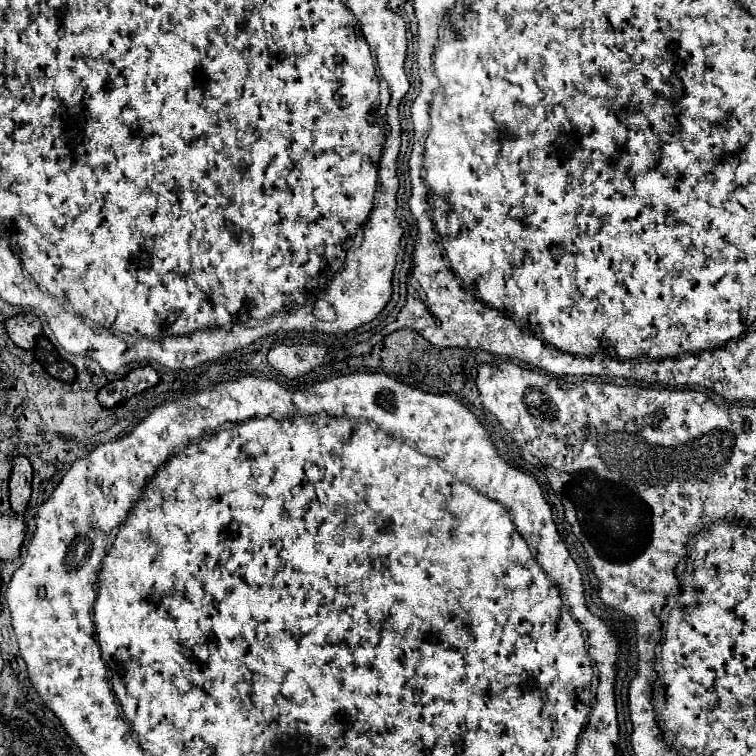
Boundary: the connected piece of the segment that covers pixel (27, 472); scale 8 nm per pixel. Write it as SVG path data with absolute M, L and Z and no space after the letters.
M15 453L11 459L11 477L9 477L9 491L11 491L11 509L19 515L25 513L29 495L31 495L31 479L33 467L25 453Z

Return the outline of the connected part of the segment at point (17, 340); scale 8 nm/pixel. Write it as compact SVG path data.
M17 315L5 321L7 333L13 339L15 345L19 345L21 349L29 349L35 347L37 337L41 335L41 321L35 315Z

